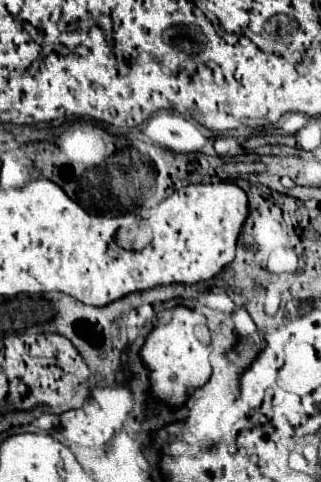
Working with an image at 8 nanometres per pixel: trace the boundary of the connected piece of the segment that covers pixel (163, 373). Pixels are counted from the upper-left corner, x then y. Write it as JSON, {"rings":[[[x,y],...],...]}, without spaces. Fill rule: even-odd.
{"rings":[[[175,307],[171,323],[167,325],[155,325],[153,331],[147,335],[143,347],[141,347],[141,357],[145,361],[145,367],[149,369],[149,383],[151,383],[151,397],[163,401],[169,407],[181,407],[189,393],[203,387],[209,381],[211,375],[211,365],[209,361],[197,359],[195,353],[195,325],[205,323],[205,319],[199,313],[193,313],[189,307]],[[191,343],[191,345],[185,345]]]}

